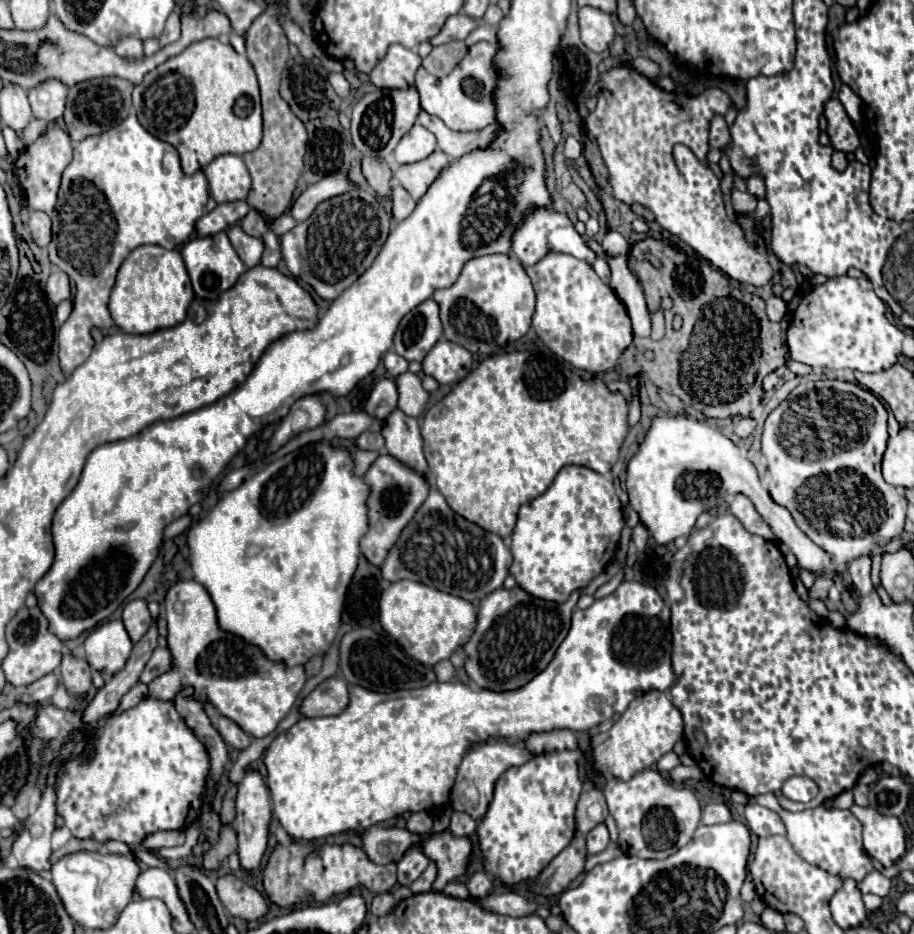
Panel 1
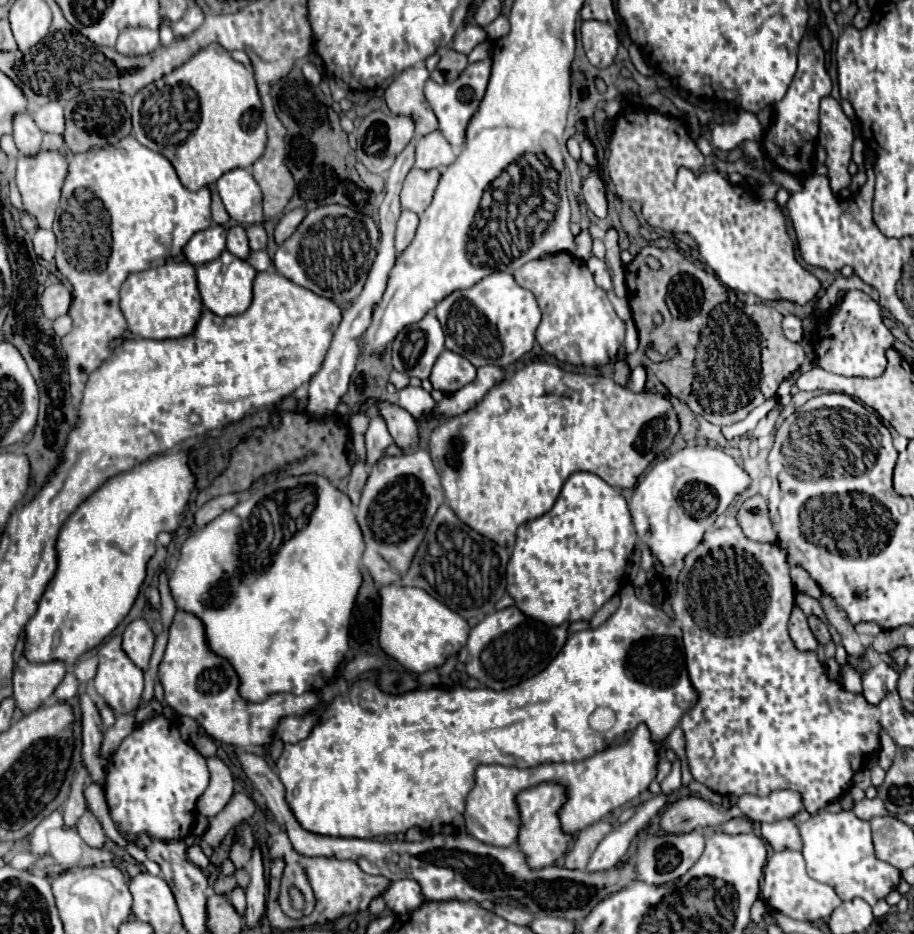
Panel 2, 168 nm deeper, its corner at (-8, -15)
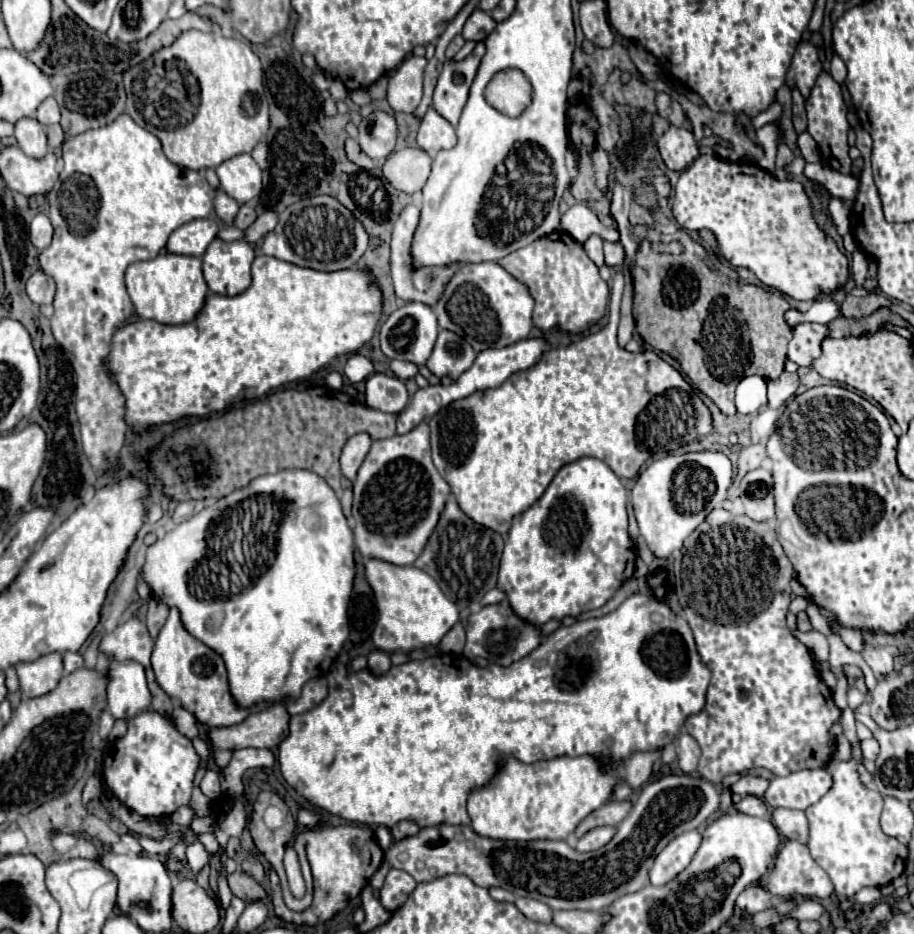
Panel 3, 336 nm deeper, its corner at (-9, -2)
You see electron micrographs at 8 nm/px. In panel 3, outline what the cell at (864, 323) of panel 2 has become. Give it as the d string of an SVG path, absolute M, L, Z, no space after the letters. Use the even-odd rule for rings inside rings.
M855 250L853 260L851 260L851 278L855 284L863 284L867 280L867 258L863 252Z

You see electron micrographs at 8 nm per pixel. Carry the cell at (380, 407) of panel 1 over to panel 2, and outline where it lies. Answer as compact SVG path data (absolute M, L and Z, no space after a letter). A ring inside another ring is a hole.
M374 413L372 415L372 421L370 421L370 427L364 435L366 439L366 465L374 465L386 451L386 447L394 441L386 429L386 423L384 419L380 417L380 413Z

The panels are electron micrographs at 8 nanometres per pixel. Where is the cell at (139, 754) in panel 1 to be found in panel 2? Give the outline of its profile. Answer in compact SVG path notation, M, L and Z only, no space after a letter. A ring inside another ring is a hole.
M158 715L136 727L110 757L106 803L122 833L150 833L156 839L184 839L196 819L196 799L208 787L206 759L180 739L178 721Z

